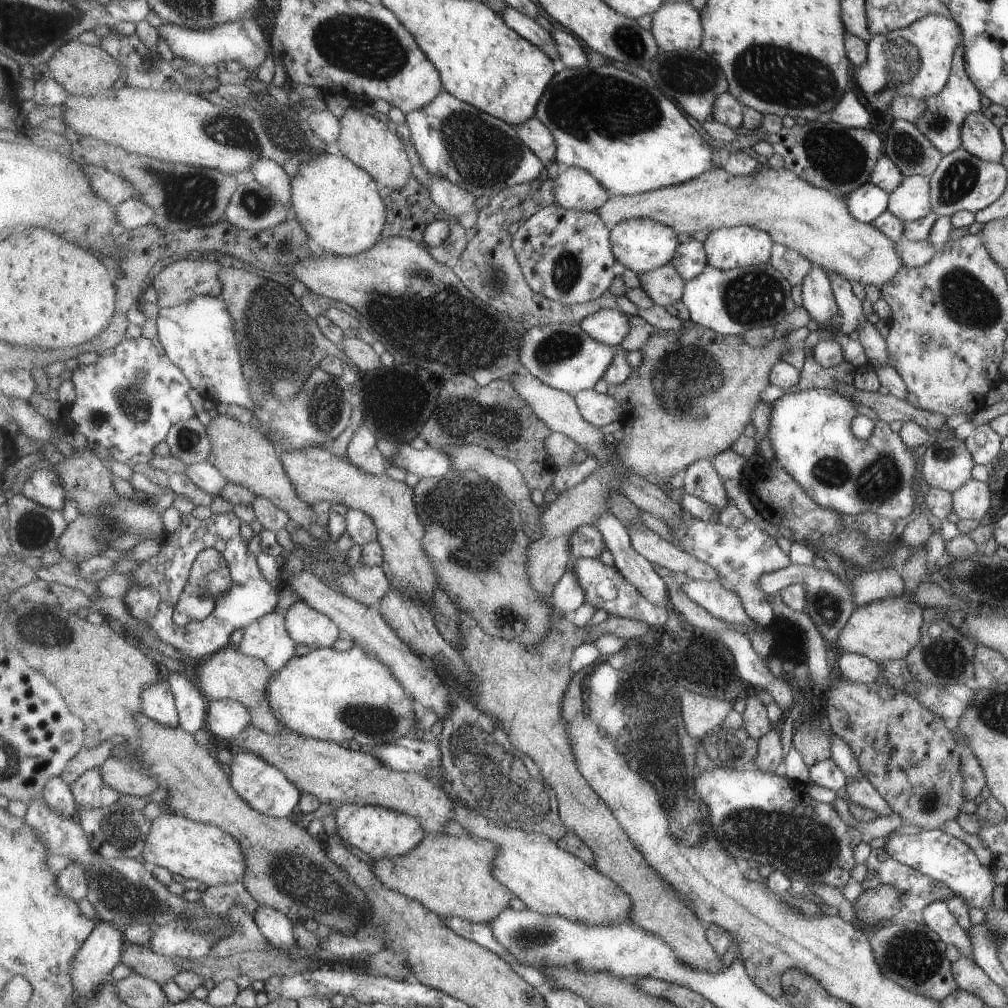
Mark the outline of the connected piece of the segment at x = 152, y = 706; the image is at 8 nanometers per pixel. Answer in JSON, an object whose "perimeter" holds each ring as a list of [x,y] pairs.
{"perimeter":[[[163,676],[156,683],[146,686],[140,698],[143,714],[170,727],[180,726],[176,696],[168,678]]]}

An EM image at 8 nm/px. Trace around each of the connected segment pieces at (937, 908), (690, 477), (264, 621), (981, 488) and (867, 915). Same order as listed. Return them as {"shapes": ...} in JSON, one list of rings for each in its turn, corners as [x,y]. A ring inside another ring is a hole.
{"shapes":[[[[937,900],[927,904],[920,910],[920,917],[924,923],[923,925],[935,932],[945,945],[952,944],[956,948],[959,957],[963,956],[967,960],[973,960],[969,936],[957,924],[955,918],[951,916],[945,902]]],[[[711,459],[699,460],[686,470],[684,491],[711,505],[719,514],[733,502],[727,496],[723,481]]],[[[270,612],[244,628],[237,648],[242,653],[264,660],[274,673],[295,656],[297,642],[289,634],[285,613]]],[[[967,480],[963,486],[951,493],[952,512],[959,519],[980,521],[989,508],[989,490],[986,483]]],[[[878,885],[871,891],[863,891],[852,901],[854,917],[861,924],[858,928],[865,935],[869,936],[876,930],[876,925],[883,926],[883,922],[889,921],[900,911],[902,904],[900,903],[898,892],[893,885]]]]}

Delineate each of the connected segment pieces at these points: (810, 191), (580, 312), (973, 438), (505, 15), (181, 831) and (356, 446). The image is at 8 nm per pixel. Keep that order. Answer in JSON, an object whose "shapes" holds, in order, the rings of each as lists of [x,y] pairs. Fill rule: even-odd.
{"shapes":[[[[723,166],[715,167],[685,184],[644,194],[613,195],[597,212],[610,227],[635,218],[652,219],[671,226],[678,234],[688,232],[693,235],[695,232],[703,232],[705,228],[715,231],[724,227],[755,226],[769,232],[774,242],[793,248],[810,263],[839,274],[847,282],[858,282],[863,287],[874,285],[879,289],[883,288],[903,266],[896,245],[870,223],[857,222],[849,214],[845,198],[833,196],[831,192],[808,185],[793,172],[789,172],[785,166],[779,169],[762,166],[755,174],[739,177],[731,175]]],[[[533,180],[529,184],[515,184],[512,188],[505,188],[495,197],[491,197],[487,208],[481,208],[481,214],[476,221],[476,235],[472,238],[459,258],[459,264],[455,266],[455,272],[465,280],[465,286],[485,300],[491,308],[507,314],[507,316],[517,316],[519,322],[533,327],[545,326],[549,324],[573,324],[580,325],[585,318],[592,316],[595,312],[600,312],[603,308],[617,307],[617,296],[613,292],[605,292],[604,296],[592,302],[567,305],[533,292],[528,282],[523,278],[521,262],[518,260],[517,252],[513,248],[513,232],[509,232],[509,226],[519,220],[528,220],[537,214],[539,210],[556,203],[554,181]]],[[[988,424],[977,426],[971,430],[969,436],[965,440],[965,446],[973,458],[975,465],[985,465],[990,463],[1000,452],[999,437]]],[[[508,5],[503,12],[499,12],[499,16],[507,22],[510,28],[520,33],[521,36],[529,40],[532,44],[543,48],[551,58],[556,60],[560,67],[563,67],[559,60],[557,42],[553,40],[553,36],[549,30],[545,30],[545,28],[543,28],[541,24],[537,24],[533,18],[521,14],[517,8],[511,7],[510,5]]],[[[170,811],[159,814],[152,824],[141,858],[150,867],[165,867],[180,874],[211,885],[244,882],[246,856],[240,842],[225,829],[215,825],[189,820]]],[[[364,422],[361,424],[361,428],[356,430],[355,436],[350,440],[347,447],[347,458],[350,459],[354,466],[364,470],[366,473],[371,473],[374,475],[382,475],[387,470],[389,463],[381,454],[381,450],[377,448],[377,436],[375,432],[371,432],[367,428],[367,423]]]]}

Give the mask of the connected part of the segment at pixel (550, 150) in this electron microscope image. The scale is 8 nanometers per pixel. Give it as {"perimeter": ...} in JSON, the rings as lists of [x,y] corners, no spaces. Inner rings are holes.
{"perimeter":[[[537,116],[519,126],[519,136],[545,162],[545,166],[557,162],[559,146],[555,142],[555,134]]]}

